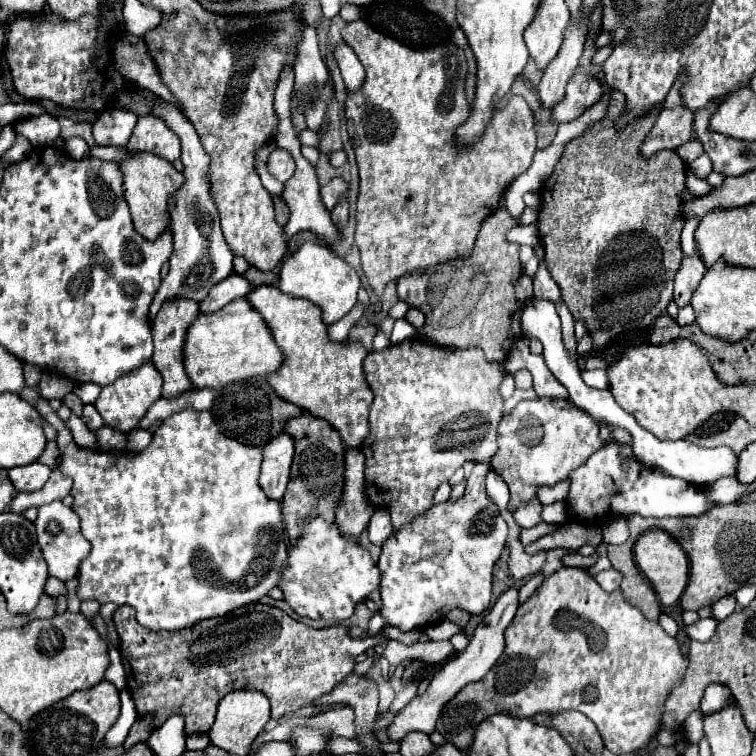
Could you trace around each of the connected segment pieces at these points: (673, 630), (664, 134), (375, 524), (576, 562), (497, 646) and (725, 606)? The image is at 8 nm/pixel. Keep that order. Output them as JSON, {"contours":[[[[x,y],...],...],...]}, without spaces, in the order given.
{"contours":[[[[662,613],[658,621],[660,621],[662,629],[664,629],[668,635],[672,635],[672,637],[676,637],[676,635],[680,633],[680,629],[682,629],[682,627],[680,627],[680,625],[670,617],[670,615],[666,615],[666,613]]],[[[676,77],[666,101],[664,101],[664,113],[656,119],[654,129],[644,141],[642,153],[652,155],[660,149],[676,149],[682,143],[692,139],[692,111],[684,107],[682,99],[682,85],[686,83],[686,77]]],[[[378,509],[374,511],[370,525],[368,525],[368,535],[374,545],[382,545],[390,535],[394,533],[392,523],[390,523],[390,513],[388,509]]],[[[564,555],[564,565],[572,565],[572,567],[590,567],[594,565],[598,559],[598,555],[590,555],[590,557],[580,557],[580,555]]],[[[510,587],[508,591],[504,591],[494,607],[490,609],[490,613],[482,619],[482,623],[476,627],[474,631],[474,637],[470,639],[470,645],[462,651],[462,653],[456,653],[448,659],[448,663],[442,665],[442,669],[434,675],[430,687],[426,689],[424,695],[418,695],[414,697],[402,711],[400,715],[392,721],[392,725],[388,727],[388,735],[390,739],[404,739],[410,731],[424,731],[424,733],[432,733],[434,727],[436,727],[436,721],[444,709],[444,705],[460,691],[464,689],[468,683],[474,683],[474,681],[480,681],[488,669],[492,669],[492,665],[496,663],[496,659],[502,655],[504,651],[504,641],[502,641],[502,633],[506,631],[506,627],[510,625],[514,613],[518,609],[518,589],[516,587]]],[[[728,595],[728,597],[720,599],[720,601],[716,601],[716,605],[712,607],[712,613],[714,613],[714,617],[718,621],[724,621],[726,617],[730,617],[734,613],[734,609],[736,609],[736,597]]]]}

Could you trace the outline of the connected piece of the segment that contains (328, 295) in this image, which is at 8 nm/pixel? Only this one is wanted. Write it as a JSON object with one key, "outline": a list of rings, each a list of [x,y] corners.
{"outline":[[[304,243],[294,253],[294,257],[282,265],[278,287],[284,293],[290,293],[294,297],[304,297],[316,303],[322,309],[324,323],[330,325],[342,319],[356,305],[356,295],[362,283],[360,283],[358,273],[344,259],[340,259],[332,249],[320,243]]]}

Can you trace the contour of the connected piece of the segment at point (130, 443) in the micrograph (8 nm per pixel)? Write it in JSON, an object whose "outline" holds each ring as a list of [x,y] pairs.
{"outline":[[[134,429],[130,433],[126,433],[126,451],[140,451],[148,445],[148,441],[152,439],[152,433],[146,429]]]}

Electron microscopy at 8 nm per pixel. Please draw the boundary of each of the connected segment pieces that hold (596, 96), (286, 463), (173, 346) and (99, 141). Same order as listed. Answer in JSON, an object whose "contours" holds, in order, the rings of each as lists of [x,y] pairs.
{"contours":[[[[576,71],[568,81],[564,101],[560,101],[556,109],[552,109],[552,117],[558,123],[568,123],[576,119],[580,113],[584,113],[584,109],[600,101],[602,95],[604,95],[604,85],[594,75]]],[[[280,433],[264,445],[264,461],[260,473],[260,487],[270,499],[282,501],[286,483],[290,479],[290,465],[294,455],[294,441],[288,433]]],[[[174,297],[170,301],[164,301],[164,305],[160,307],[156,319],[152,321],[152,339],[154,339],[154,355],[152,355],[152,363],[156,365],[156,369],[160,371],[164,385],[162,385],[162,395],[172,397],[178,395],[182,391],[192,389],[192,383],[188,381],[186,373],[184,373],[184,357],[182,357],[182,345],[184,345],[184,335],[188,325],[200,315],[200,305],[192,299],[186,297]]],[[[110,107],[102,111],[96,121],[92,123],[92,137],[96,145],[116,145],[116,147],[126,147],[130,133],[136,125],[136,113],[130,109],[120,109],[120,107]]]]}

